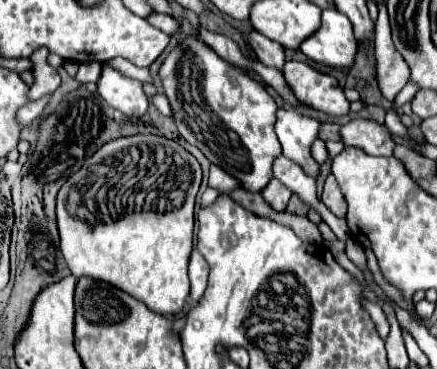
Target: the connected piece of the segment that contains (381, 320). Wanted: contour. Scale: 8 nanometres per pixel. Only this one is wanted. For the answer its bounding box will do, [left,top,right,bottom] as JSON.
[362,300,390,338]

